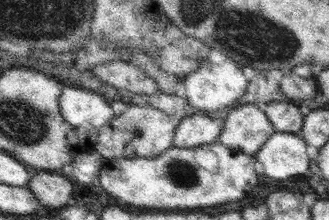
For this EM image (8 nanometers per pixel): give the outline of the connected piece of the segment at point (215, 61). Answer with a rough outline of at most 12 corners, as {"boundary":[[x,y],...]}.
{"boundary":[[210,48],[182,81],[185,100],[209,113],[235,105],[248,80],[235,59]]}

